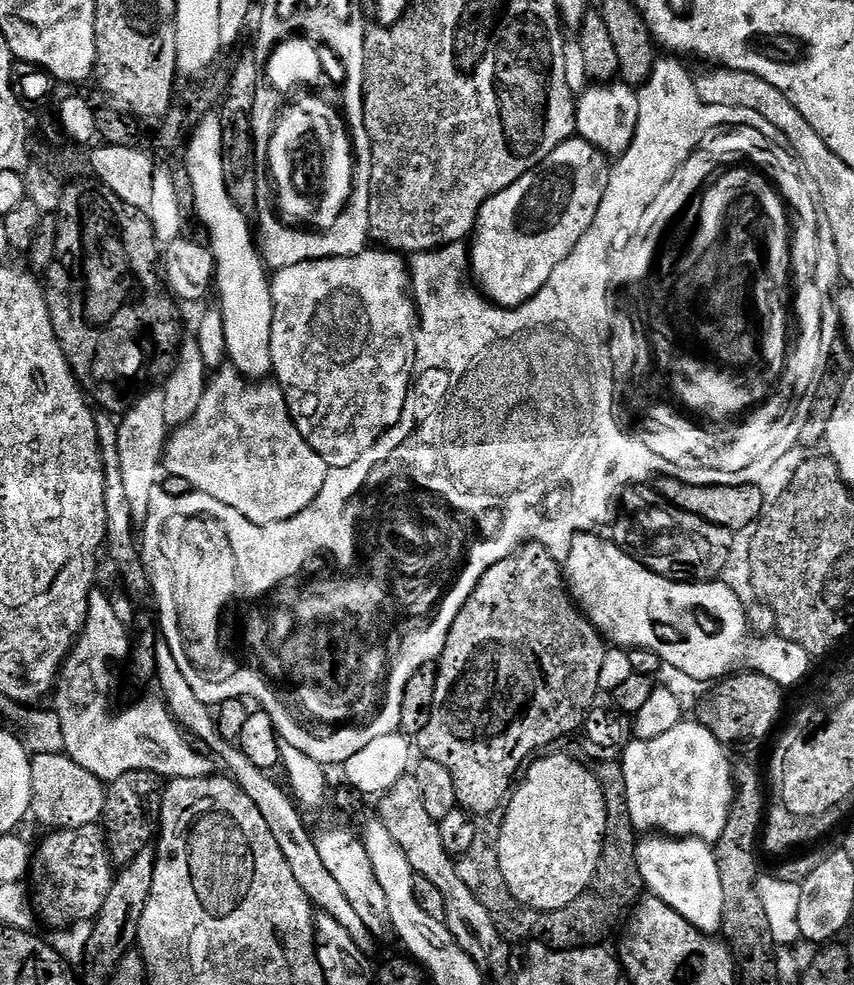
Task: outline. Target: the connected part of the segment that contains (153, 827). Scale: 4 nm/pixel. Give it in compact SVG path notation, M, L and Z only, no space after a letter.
M134 770L107 785L104 798L102 827L108 842L108 857L113 865L123 866L134 862L143 848L153 843L160 823L160 803L164 797L165 781L158 774Z

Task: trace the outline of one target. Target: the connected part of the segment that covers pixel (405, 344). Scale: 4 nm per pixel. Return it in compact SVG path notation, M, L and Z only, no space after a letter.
M365 250L350 257L331 257L329 260L302 262L277 271L271 277L272 305L274 306L274 326L270 334L270 354L275 383L284 391L292 420L298 426L302 438L310 442L315 452L328 463L329 469L349 468L372 449L392 427L404 419L408 407L408 398L414 383L416 370L416 345L418 343L418 317L416 303L410 291L409 269L405 261L395 251Z

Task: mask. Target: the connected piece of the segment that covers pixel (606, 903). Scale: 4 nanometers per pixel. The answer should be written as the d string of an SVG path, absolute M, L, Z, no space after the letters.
M620 774L614 775L604 789L606 810L606 832L604 849L601 850L600 865L593 880L584 893L570 905L553 912L539 912L518 903L500 877L498 854L495 847L484 838L477 838L465 856L459 857L456 869L470 886L474 898L486 906L490 918L496 923L496 931L508 940L532 940L537 945L557 952L572 952L576 948L595 948L605 943L604 939L629 919L630 913L645 895L644 879L638 870L636 846L638 831L631 822L627 805L627 788Z

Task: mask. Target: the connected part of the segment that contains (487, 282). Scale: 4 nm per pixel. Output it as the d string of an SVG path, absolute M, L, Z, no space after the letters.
M579 138L567 140L550 154L547 163L547 166L526 173L506 190L491 196L480 207L476 218L476 231L470 240L470 272L476 275L479 291L499 308L519 308L547 286L556 267L567 259L590 230L608 189L609 157L590 146L590 142Z

